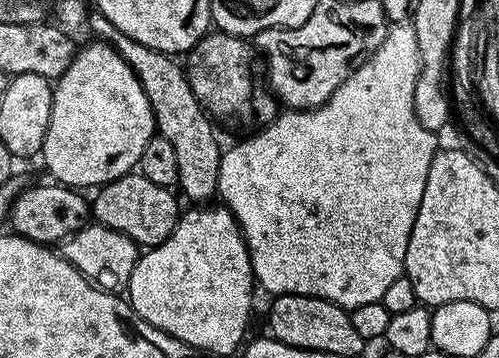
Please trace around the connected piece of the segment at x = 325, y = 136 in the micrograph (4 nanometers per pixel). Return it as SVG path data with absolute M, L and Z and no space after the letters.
M396 22L391 25L378 50L353 67L352 73L345 78L342 86L330 94L330 98L317 108L303 110L284 110L277 115L271 124L261 127L257 136L236 144L233 148L225 147L220 153L218 166L218 186L216 187L223 207L235 218L238 231L244 235L244 241L250 254L250 266L255 283L273 297L286 294L313 296L334 302L338 307L351 310L358 306L366 306L370 302L380 302L386 289L404 275L404 259L406 246L410 242L410 230L414 230L414 218L418 218L418 206L422 206L422 190L426 190L426 174L430 170L430 162L438 151L437 133L426 130L422 122L414 114L414 88L418 86L420 77L420 55L418 54L418 38L414 35L411 22Z

